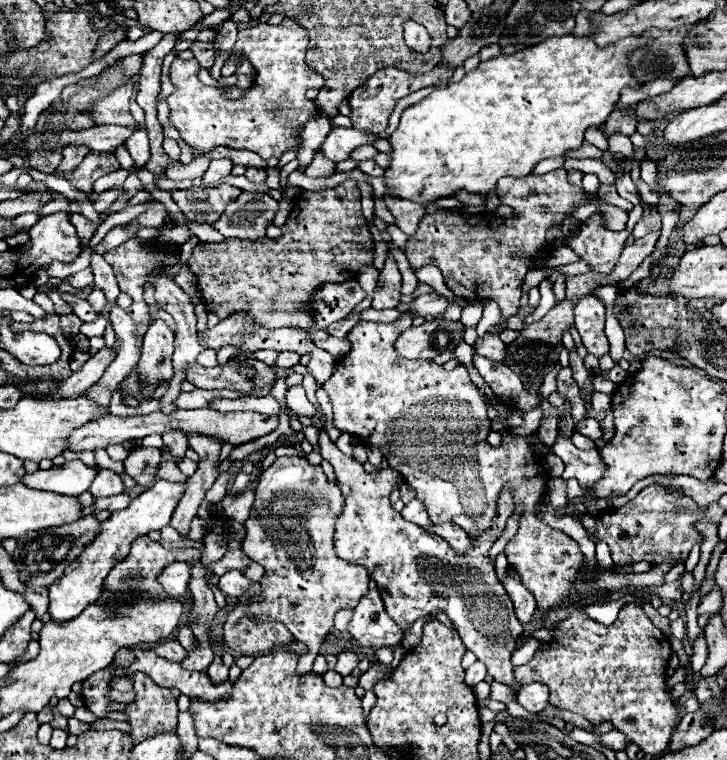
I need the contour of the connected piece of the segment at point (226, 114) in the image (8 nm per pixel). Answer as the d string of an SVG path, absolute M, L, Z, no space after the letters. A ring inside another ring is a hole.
M285 18L277 26L259 24L255 28L239 30L233 52L243 52L257 70L253 88L249 88L241 100L227 100L219 88L205 86L197 78L197 70L201 66L195 58L187 62L175 58L169 76L175 92L166 99L169 105L169 120L189 146L201 150L201 156L187 166L171 162L167 166L167 178L201 178L209 166L207 152L219 146L251 150L263 160L269 160L273 156L279 158L289 148L301 146L301 138L297 134L301 134L305 122L317 116L317 108L311 100L307 100L305 92L309 90L309 86L323 86L323 76L311 72L311 68L305 64L307 46L307 30L291 18Z

